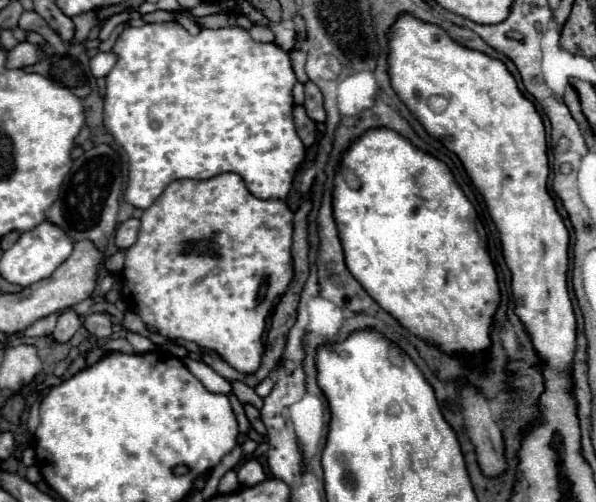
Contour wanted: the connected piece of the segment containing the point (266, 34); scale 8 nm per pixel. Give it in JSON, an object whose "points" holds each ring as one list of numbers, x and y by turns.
{"points":[[256,25,250,29,250,37,258,43,274,43,274,33,270,29,262,29]]}

